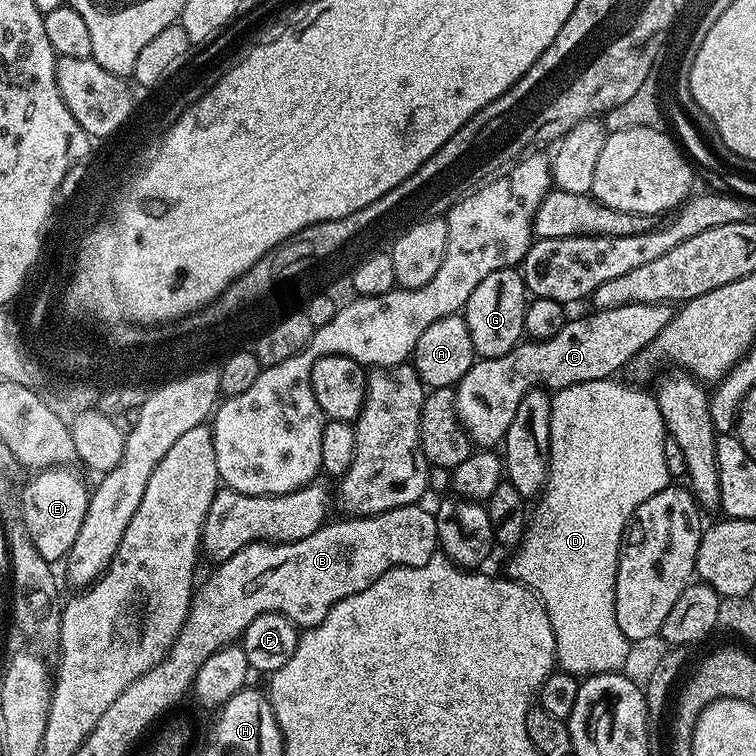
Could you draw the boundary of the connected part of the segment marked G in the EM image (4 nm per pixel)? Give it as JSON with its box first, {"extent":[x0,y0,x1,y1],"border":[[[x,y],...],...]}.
{"extent":[462,267,525,360],"border":[[[515,267],[500,268],[490,274],[490,278],[482,278],[482,282],[474,286],[474,294],[470,294],[462,309],[462,317],[468,328],[475,355],[486,360],[498,358],[505,356],[521,343],[525,335],[525,307],[524,277]]]}

